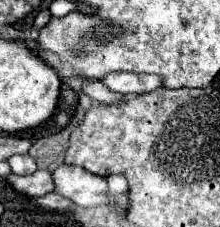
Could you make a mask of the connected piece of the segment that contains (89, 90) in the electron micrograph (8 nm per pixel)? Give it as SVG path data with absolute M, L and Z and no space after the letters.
M88 81L88 83L84 83L84 93L90 95L94 101L98 101L102 105L114 105L114 103L124 99L122 93L114 93L110 89L106 89L106 85L102 85L102 81Z

